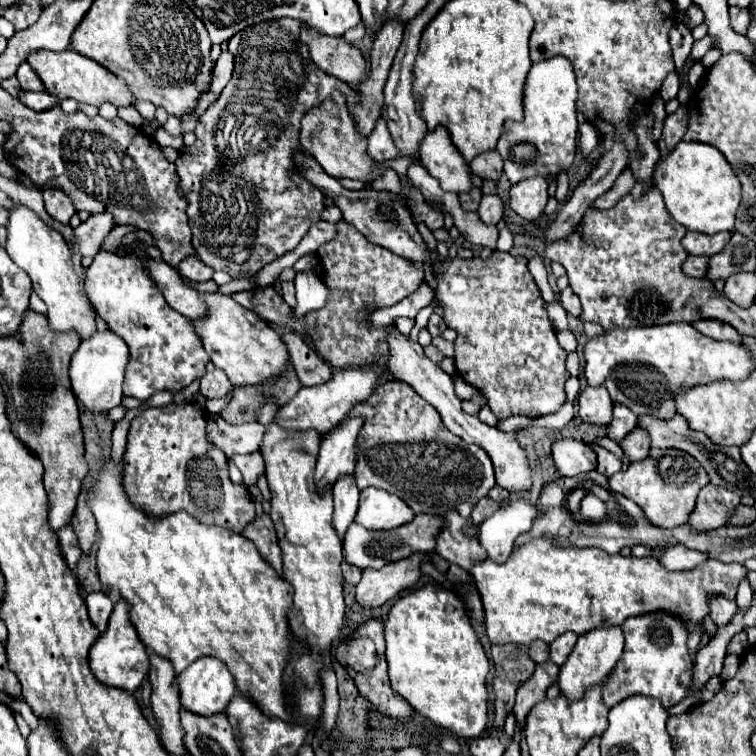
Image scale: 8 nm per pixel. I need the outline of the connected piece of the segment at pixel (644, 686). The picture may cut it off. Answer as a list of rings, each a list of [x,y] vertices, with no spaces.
[[[660,612],[628,618],[620,628],[626,638],[624,656],[614,668],[610,680],[604,684],[604,696],[602,696],[604,704],[612,708],[618,702],[636,694],[658,698],[666,710],[678,704],[692,684],[692,666],[694,666],[686,648],[688,634],[684,624],[674,616],[666,616],[664,612]]]

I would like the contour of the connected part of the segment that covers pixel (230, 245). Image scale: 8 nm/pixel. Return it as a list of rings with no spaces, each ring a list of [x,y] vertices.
[[[276,18],[246,28],[228,40],[228,50],[234,54],[236,62],[232,80],[218,100],[200,116],[194,128],[196,142],[190,146],[190,154],[184,152],[176,160],[178,190],[188,198],[186,214],[194,234],[192,244],[204,264],[214,270],[224,270],[232,278],[254,280],[254,274],[262,266],[296,248],[310,226],[320,220],[324,194],[316,192],[292,164],[292,152],[300,150],[300,118],[308,108],[322,104],[334,88],[340,88],[346,94],[348,104],[356,100],[356,94],[348,84],[320,72],[316,64],[312,64],[308,46],[298,40],[302,26],[302,22],[292,18]]]

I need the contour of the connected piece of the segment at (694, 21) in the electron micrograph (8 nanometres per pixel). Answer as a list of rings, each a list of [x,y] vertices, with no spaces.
[[[692,4],[688,8],[687,14],[688,14],[688,28],[689,28],[689,30],[692,30],[692,28],[696,28],[696,26],[703,23],[704,14],[703,14],[702,10],[700,10],[700,8],[698,8],[698,6],[696,6],[695,4]]]

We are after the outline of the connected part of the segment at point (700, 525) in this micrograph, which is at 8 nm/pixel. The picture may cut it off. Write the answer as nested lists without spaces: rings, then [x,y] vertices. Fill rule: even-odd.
[[[708,484],[700,490],[696,508],[690,514],[688,524],[694,526],[696,532],[708,532],[714,528],[720,528],[728,524],[732,510],[740,504],[740,496],[732,490],[726,490],[722,486]]]

